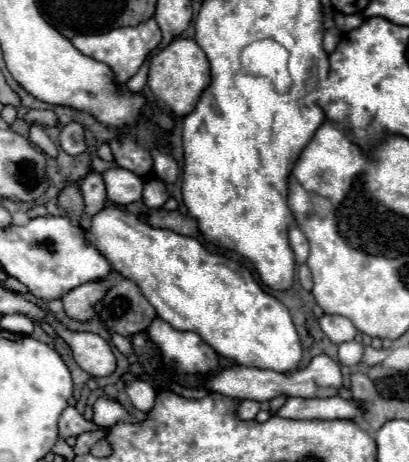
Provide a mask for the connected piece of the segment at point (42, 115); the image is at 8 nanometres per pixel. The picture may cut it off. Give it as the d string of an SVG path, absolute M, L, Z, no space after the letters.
M32 109L26 113L26 123L28 125L42 125L42 127L52 127L56 125L56 113L48 111L48 109Z

